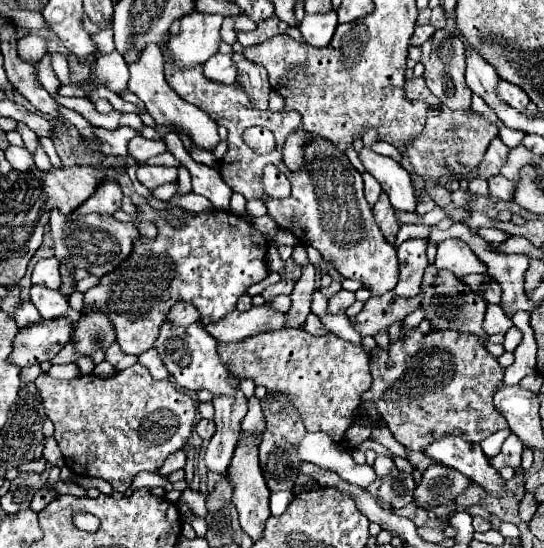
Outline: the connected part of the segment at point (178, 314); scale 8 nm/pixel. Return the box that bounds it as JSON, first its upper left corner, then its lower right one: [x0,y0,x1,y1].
[169,302,199,326]

